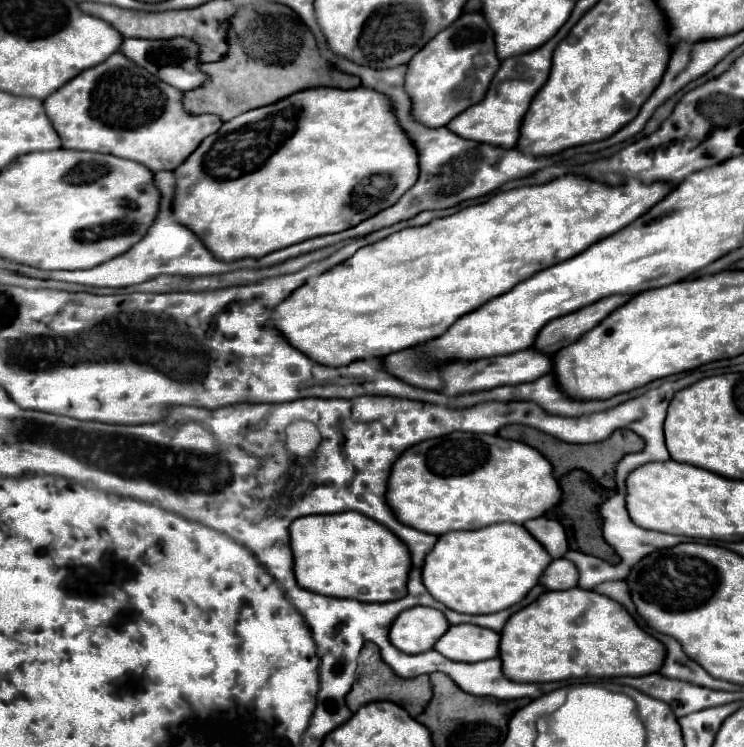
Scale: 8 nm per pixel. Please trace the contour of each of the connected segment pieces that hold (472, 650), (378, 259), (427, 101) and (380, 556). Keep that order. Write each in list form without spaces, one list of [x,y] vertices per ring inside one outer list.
[[[458,624],[448,628],[438,644],[434,644],[434,650],[456,662],[478,662],[498,656],[498,644],[498,632],[474,624]]]
[[[568,174],[568,176],[562,176],[562,178],[556,178],[556,180],[550,180],[546,184],[538,184],[538,186],[522,186],[522,188],[514,188],[514,190],[506,190],[506,192],[498,192],[494,194],[488,202],[482,202],[482,204],[472,204],[472,206],[466,206],[462,208],[460,212],[452,214],[452,216],[446,216],[446,218],[436,218],[432,220],[430,224],[426,226],[420,226],[420,228],[404,228],[400,232],[394,232],[390,234],[388,238],[380,240],[380,242],[374,242],[370,246],[364,246],[360,248],[350,260],[338,264],[336,268],[324,272],[322,276],[316,276],[316,278],[310,278],[308,284],[304,284],[302,288],[294,290],[286,302],[282,302],[278,308],[272,310],[270,318],[268,318],[268,324],[272,328],[278,328],[292,346],[300,348],[306,356],[310,356],[312,360],[318,360],[320,364],[324,366],[346,366],[354,360],[364,360],[364,358],[374,358],[374,356],[388,356],[392,352],[398,352],[398,350],[406,350],[406,348],[412,348],[412,346],[418,346],[418,344],[424,344],[428,340],[434,340],[438,336],[442,336],[460,316],[464,314],[470,314],[472,310],[480,308],[482,304],[486,304],[488,300],[496,298],[496,296],[502,296],[504,292],[508,292],[510,288],[514,288],[516,284],[520,284],[522,280],[534,276],[536,272],[540,270],[546,270],[550,266],[556,264],[556,254],[558,254],[558,262],[564,262],[580,252],[584,252],[588,246],[592,246],[594,242],[622,230],[624,226],[632,224],[632,220],[640,218],[642,214],[646,214],[656,202],[660,202],[668,192],[670,192],[670,184],[668,182],[652,182],[652,184],[618,184],[618,186],[610,186],[610,184],[602,184],[602,182],[594,182],[590,176],[582,176],[582,174]]]
[[[464,12],[408,62],[406,92],[414,102],[414,118],[428,128],[446,126],[454,116],[486,96],[498,66],[500,60],[494,52],[494,32],[490,32],[486,18],[482,12]]]
[[[358,512],[296,518],[290,524],[290,548],[294,576],[304,590],[358,602],[392,602],[408,594],[408,548],[386,526]]]

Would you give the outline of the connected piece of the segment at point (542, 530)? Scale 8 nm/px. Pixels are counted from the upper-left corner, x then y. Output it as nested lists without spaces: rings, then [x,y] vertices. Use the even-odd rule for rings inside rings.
[[[540,516],[540,518],[528,520],[524,524],[524,528],[544,546],[544,550],[552,558],[560,558],[568,550],[566,534],[564,534],[564,528],[560,526],[560,522],[556,522],[552,518],[546,518],[546,516]]]

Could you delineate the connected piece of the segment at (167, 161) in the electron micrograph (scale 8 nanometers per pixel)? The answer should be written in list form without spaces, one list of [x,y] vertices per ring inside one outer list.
[[[114,52],[108,60],[102,64],[84,70],[74,80],[58,88],[54,94],[50,94],[46,104],[46,114],[50,116],[56,132],[62,138],[62,148],[72,150],[90,150],[90,152],[102,152],[102,154],[114,154],[120,158],[130,158],[140,164],[146,164],[152,172],[158,170],[176,170],[178,164],[198,148],[198,144],[218,132],[222,126],[222,120],[214,114],[190,114],[184,110],[182,104],[184,92],[174,90],[174,86],[158,80],[154,74],[146,72],[146,68],[138,68],[130,58],[122,56],[122,52]]]

